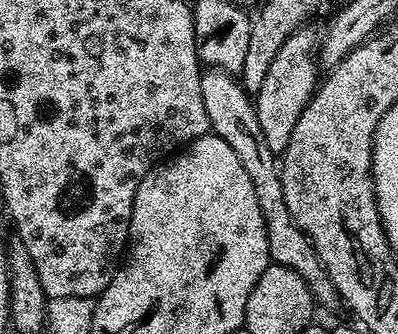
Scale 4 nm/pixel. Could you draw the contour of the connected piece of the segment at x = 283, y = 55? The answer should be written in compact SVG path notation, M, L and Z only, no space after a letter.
M310 26L295 30L286 39L284 46L280 46L276 58L272 58L272 66L268 66L268 74L264 74L264 86L260 86L253 97L256 118L260 118L260 130L264 130L268 150L276 154L286 151L292 138L292 130L296 130L296 122L300 122L300 114L304 114L304 110L310 105L310 98L319 83L320 69L316 59L319 39L319 33L313 32Z

